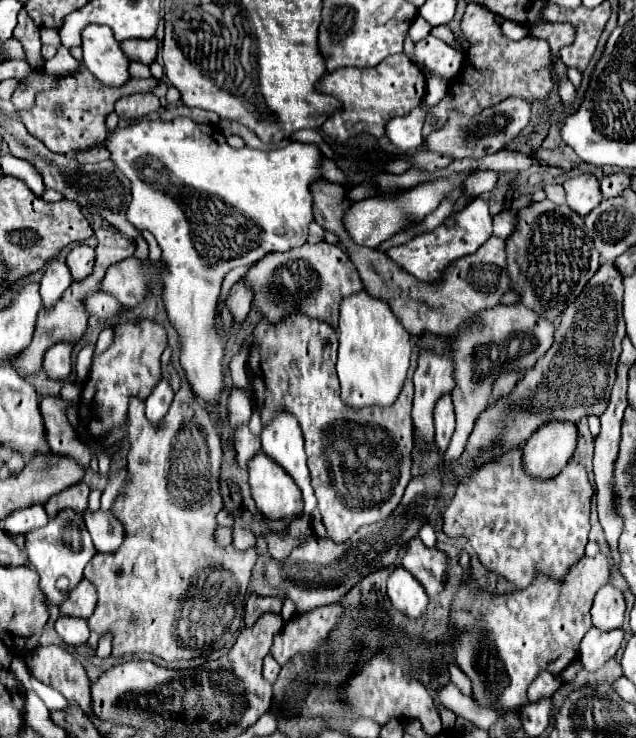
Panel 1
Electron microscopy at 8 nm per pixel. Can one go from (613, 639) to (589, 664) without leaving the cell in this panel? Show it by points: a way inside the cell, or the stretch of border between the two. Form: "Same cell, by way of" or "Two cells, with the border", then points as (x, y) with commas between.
Same cell, by way of (597, 652)

